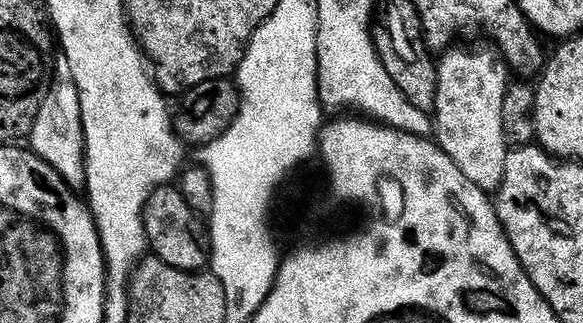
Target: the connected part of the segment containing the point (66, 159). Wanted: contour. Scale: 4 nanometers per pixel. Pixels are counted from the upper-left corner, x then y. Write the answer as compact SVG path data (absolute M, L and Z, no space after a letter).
M57 57L56 63L51 63L50 77L48 80L48 90L44 94L42 104L38 108L38 116L34 116L32 131L27 136L30 149L46 164L50 164L62 176L62 180L69 188L80 188L84 185L84 129L82 128L82 112L80 111L80 101L78 100L78 88L74 76L70 72L70 64L63 58Z

